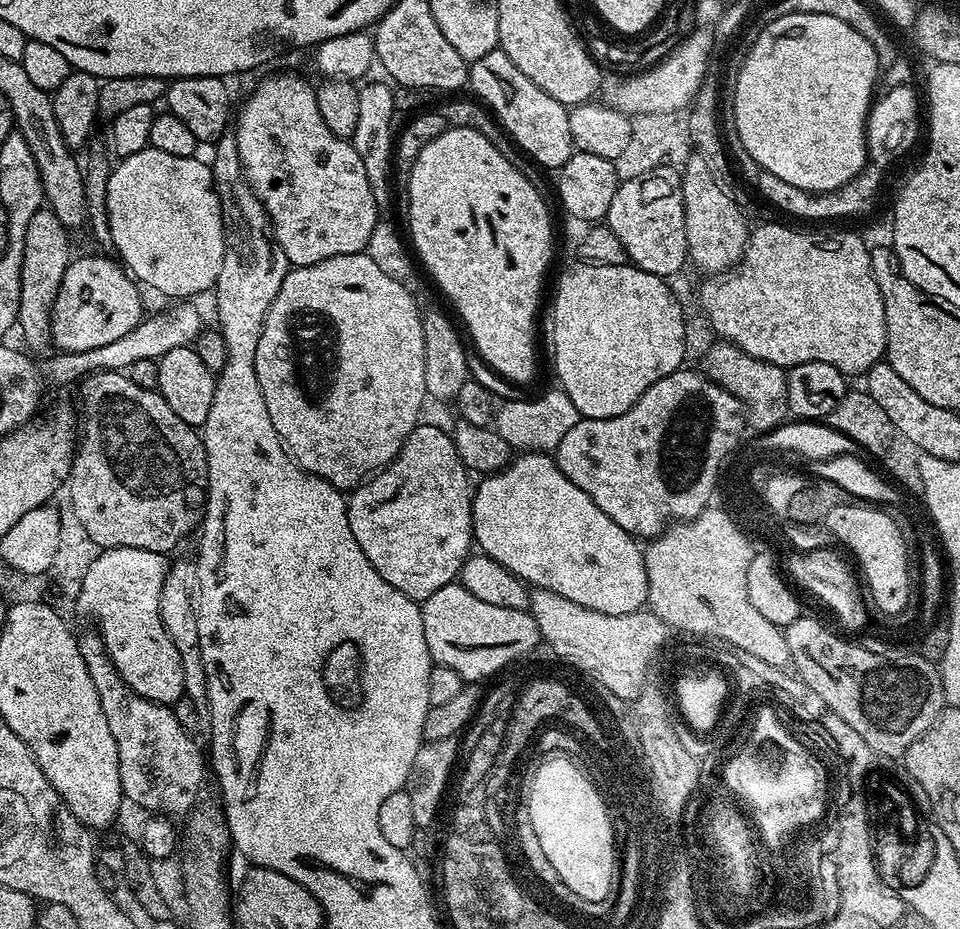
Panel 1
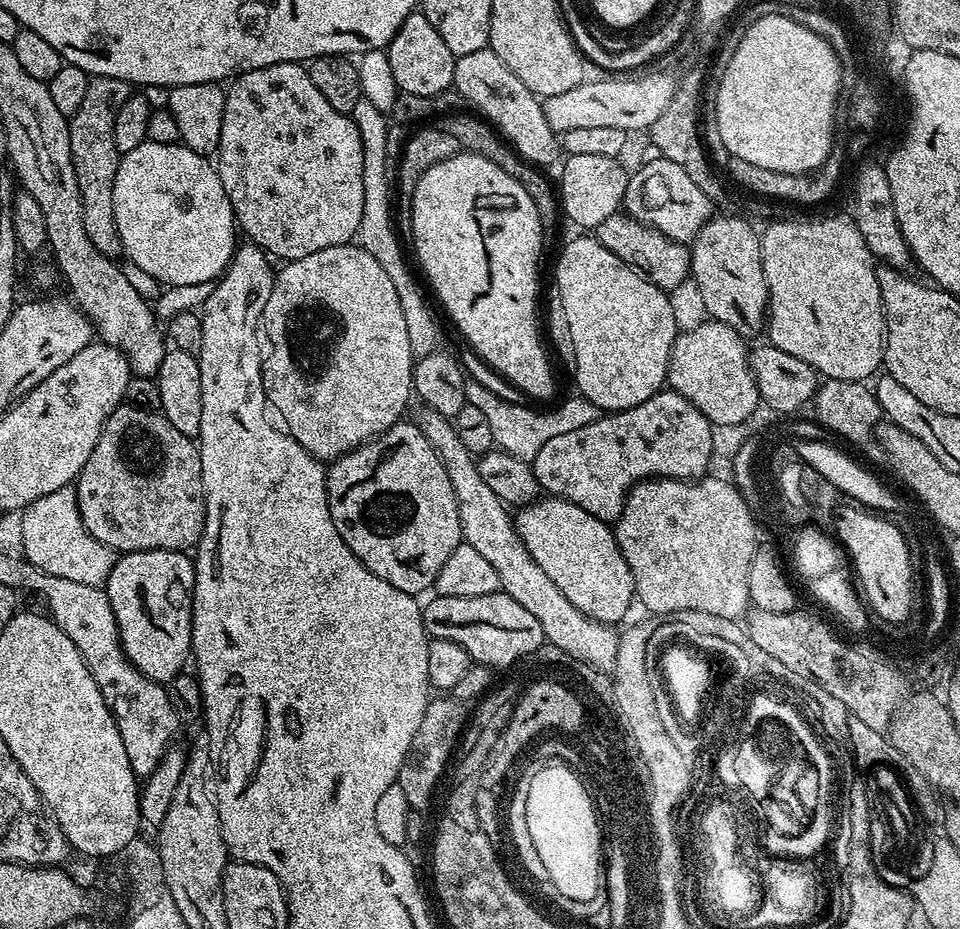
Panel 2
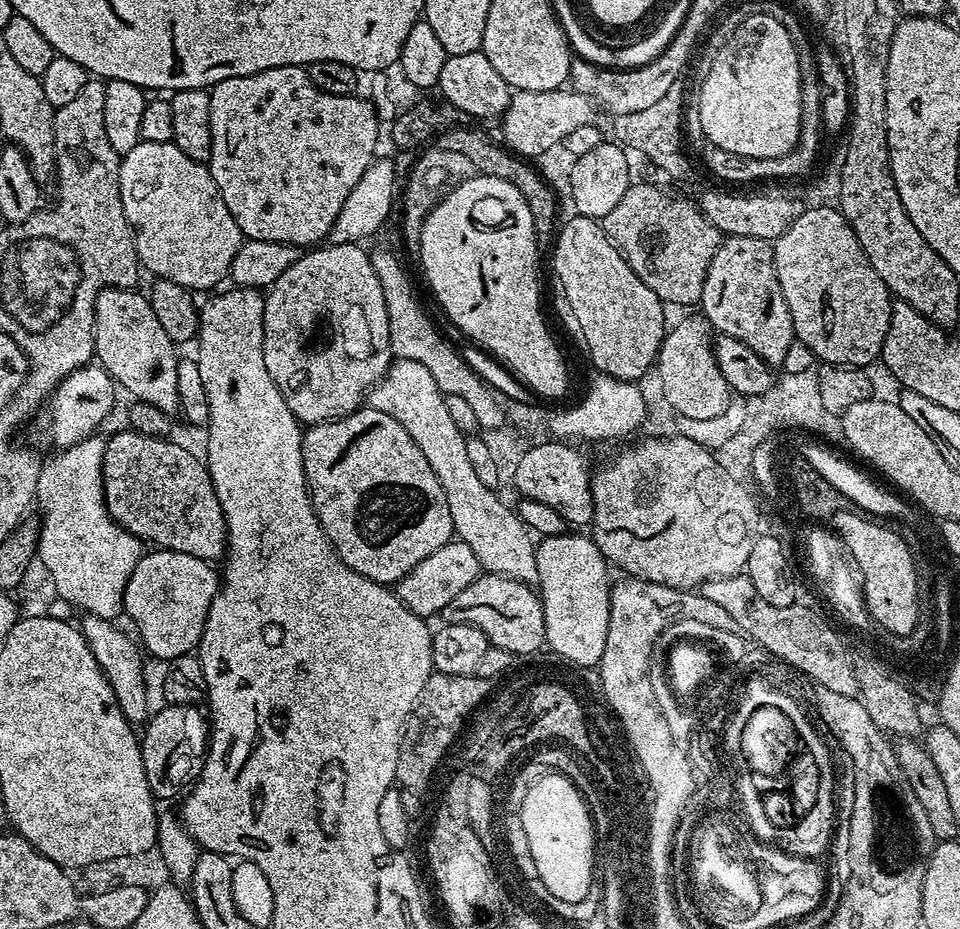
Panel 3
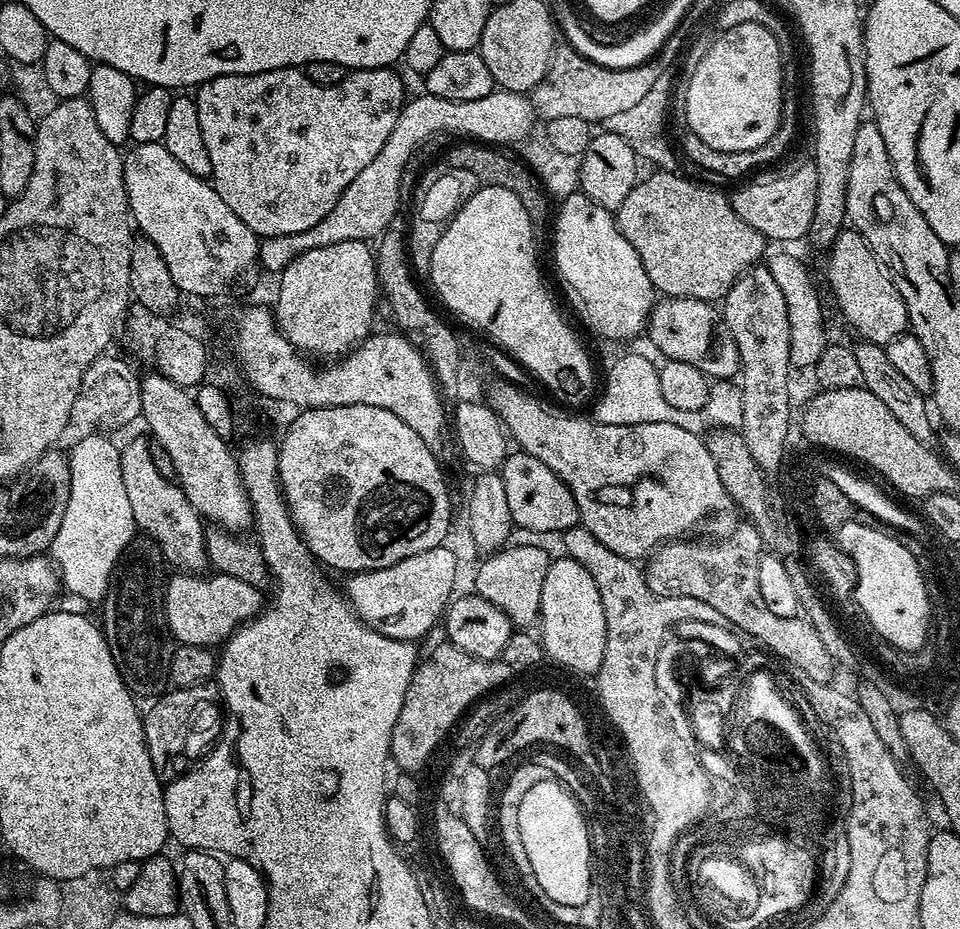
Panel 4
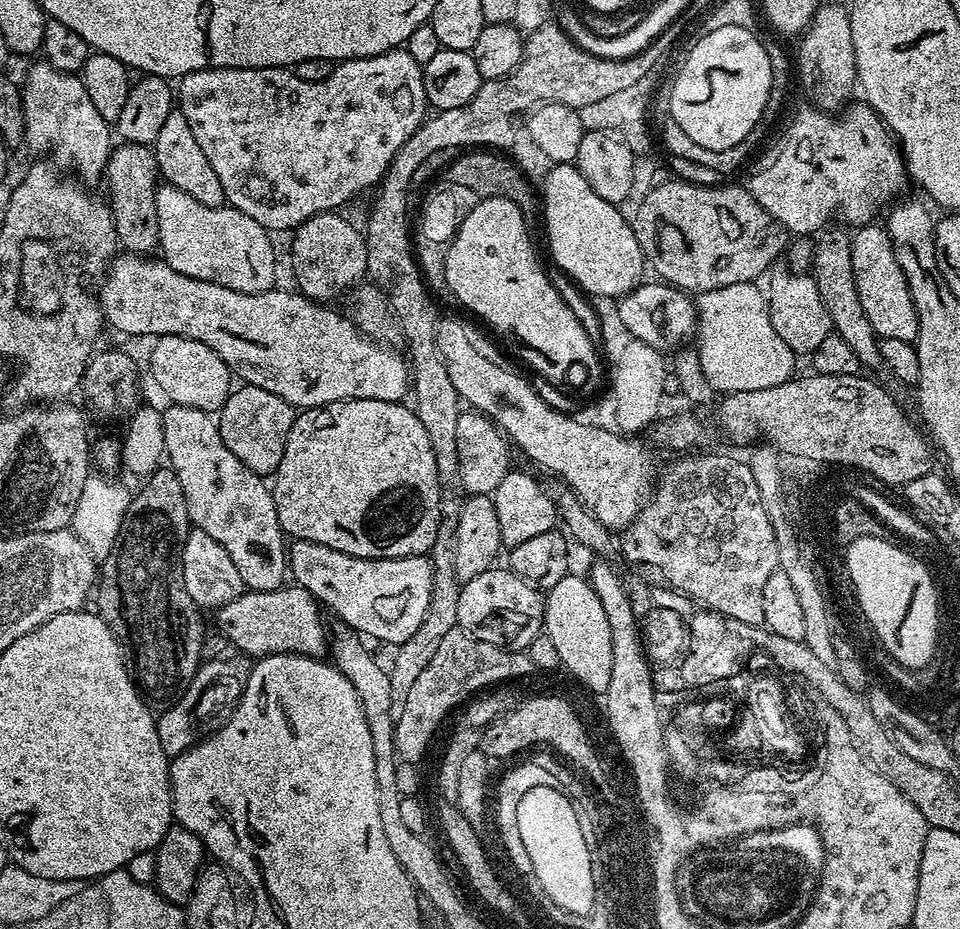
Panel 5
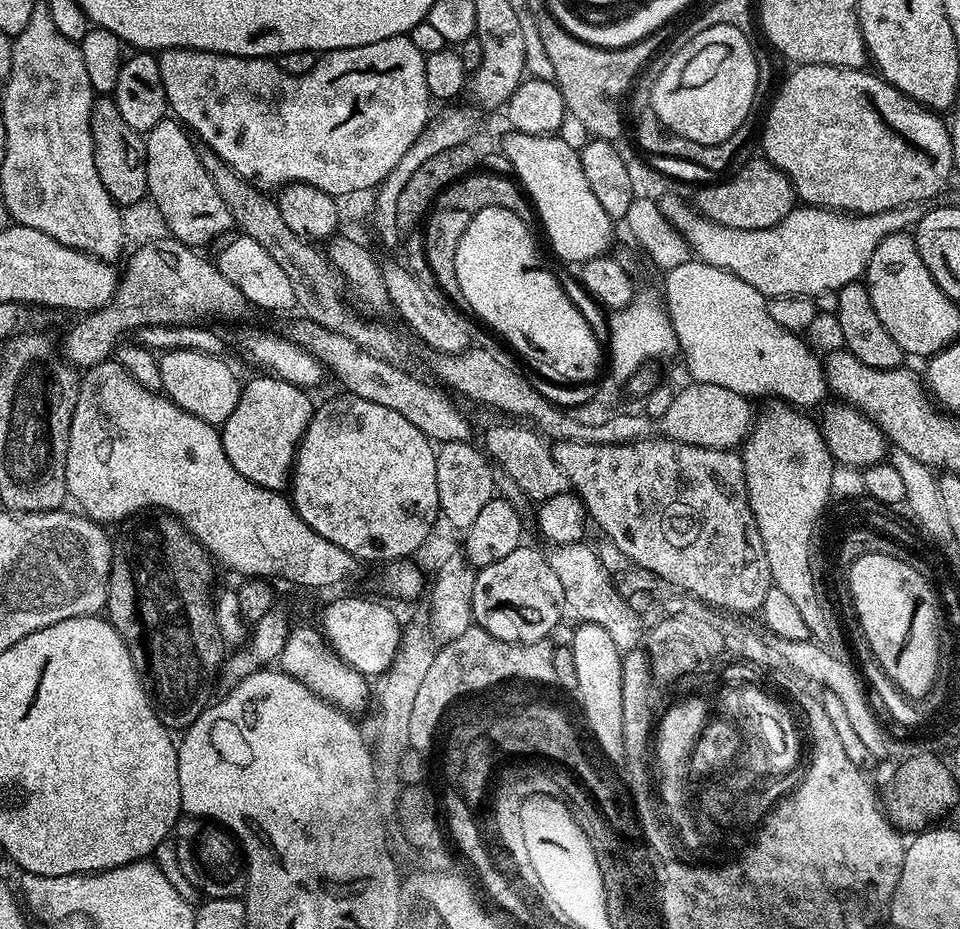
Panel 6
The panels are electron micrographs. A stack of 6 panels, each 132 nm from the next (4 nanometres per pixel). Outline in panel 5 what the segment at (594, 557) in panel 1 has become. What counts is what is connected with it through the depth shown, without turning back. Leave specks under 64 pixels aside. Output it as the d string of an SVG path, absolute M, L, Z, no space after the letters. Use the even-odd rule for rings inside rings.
M563 576L553 588L547 589L544 628L558 650L561 665L568 667L590 691L604 694L610 686L612 670L610 622L606 622L606 610L602 610L602 602L598 602L591 583L580 576Z

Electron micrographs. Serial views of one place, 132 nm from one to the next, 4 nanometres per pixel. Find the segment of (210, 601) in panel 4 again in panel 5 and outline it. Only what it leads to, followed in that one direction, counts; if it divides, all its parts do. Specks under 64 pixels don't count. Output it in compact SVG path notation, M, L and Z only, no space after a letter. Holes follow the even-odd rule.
M285 586L278 590L266 590L265 592L245 590L240 597L215 609L214 616L216 616L216 628L221 632L217 633L231 647L233 644L237 653L243 654L245 657L259 658L274 652L294 652L298 656L320 658L326 652L326 624L324 628L324 620L320 617L320 612L322 613L321 605L305 588Z

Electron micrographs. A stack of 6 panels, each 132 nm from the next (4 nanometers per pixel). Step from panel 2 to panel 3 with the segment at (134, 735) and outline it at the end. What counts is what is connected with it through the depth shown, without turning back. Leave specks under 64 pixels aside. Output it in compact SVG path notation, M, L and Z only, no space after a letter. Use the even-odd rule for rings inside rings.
M89 614L83 619L84 621L79 621L78 624L80 632L86 638L106 682L110 682L110 690L114 690L114 698L118 698L122 714L127 720L131 720L133 725L143 725L149 719L150 707L148 708L148 692L144 689L144 664L140 661L142 652L137 641L133 637L132 641L119 628L119 623Z

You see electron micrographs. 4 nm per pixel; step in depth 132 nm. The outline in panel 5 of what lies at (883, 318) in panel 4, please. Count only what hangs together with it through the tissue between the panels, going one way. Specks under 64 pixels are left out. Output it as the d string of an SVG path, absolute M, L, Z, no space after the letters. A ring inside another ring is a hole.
M873 222L857 227L852 237L852 269L856 272L856 289L866 310L866 318L874 326L877 337L886 340L915 341L920 329L920 314L912 301L906 274L902 272L887 227Z

